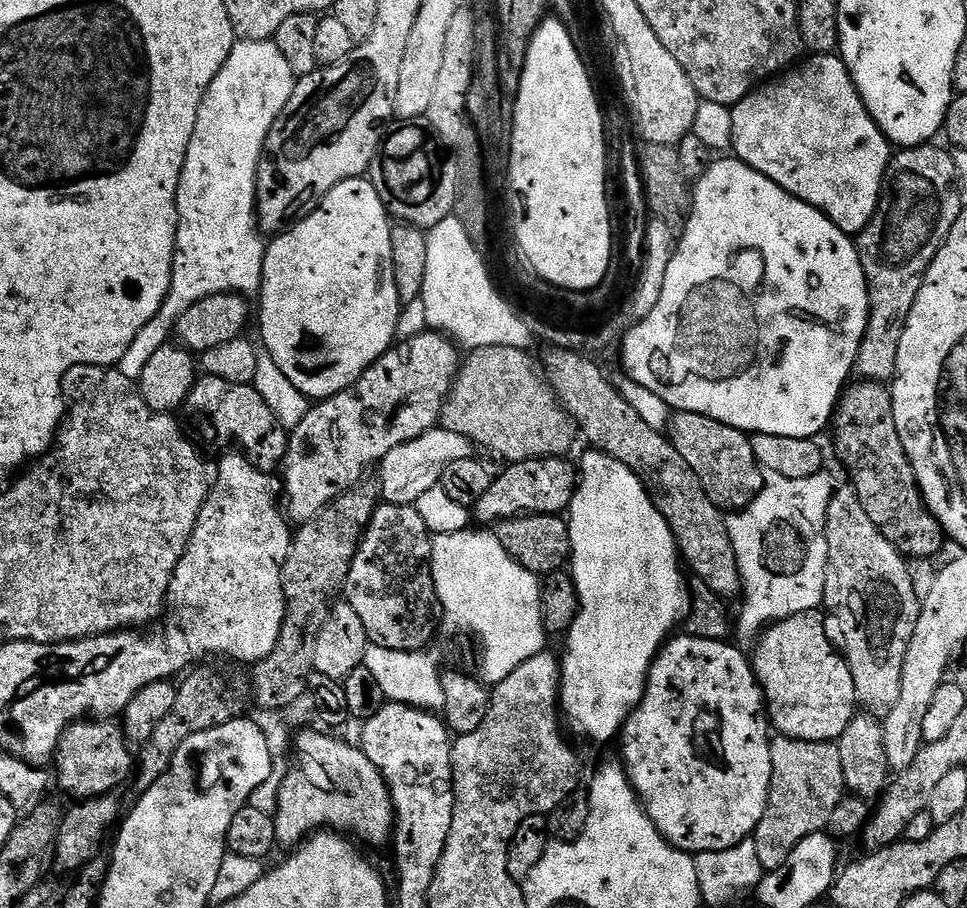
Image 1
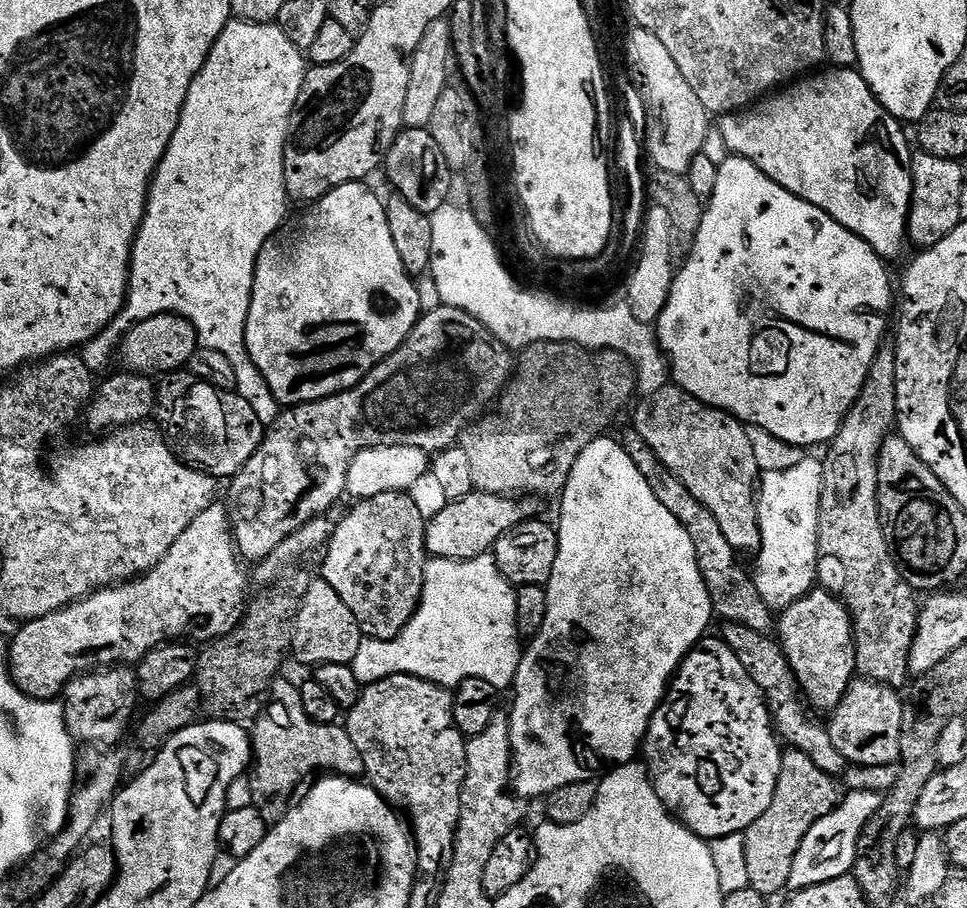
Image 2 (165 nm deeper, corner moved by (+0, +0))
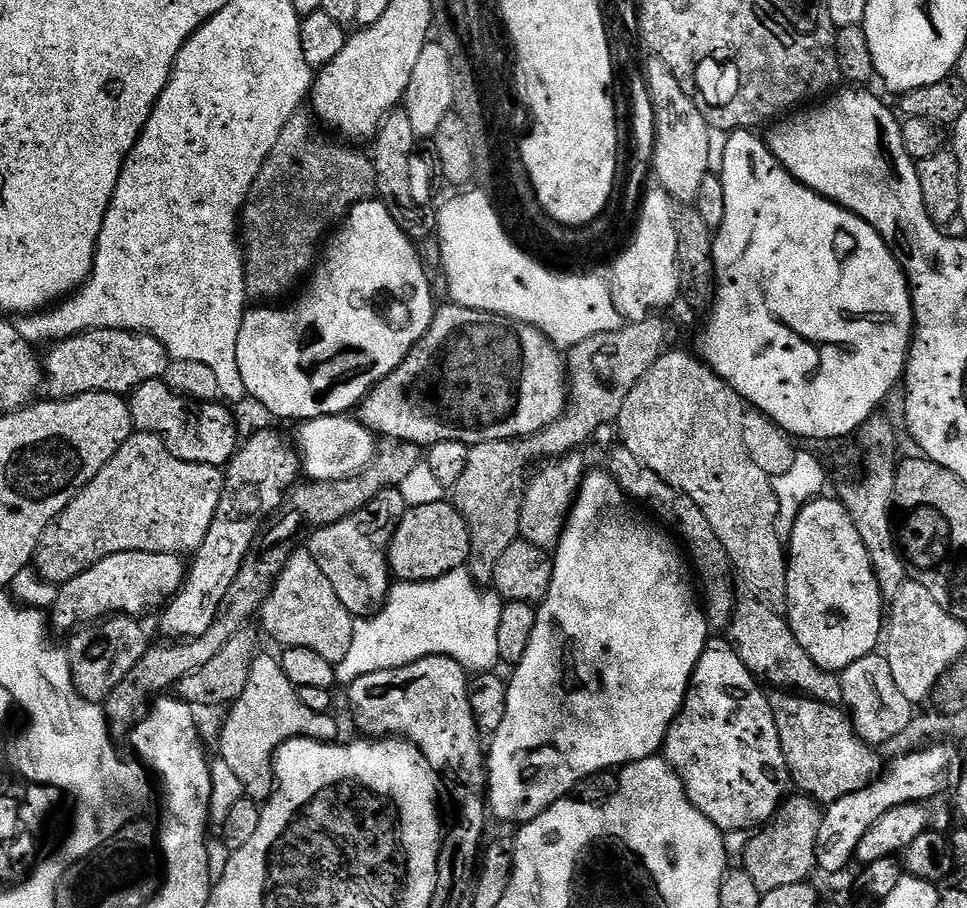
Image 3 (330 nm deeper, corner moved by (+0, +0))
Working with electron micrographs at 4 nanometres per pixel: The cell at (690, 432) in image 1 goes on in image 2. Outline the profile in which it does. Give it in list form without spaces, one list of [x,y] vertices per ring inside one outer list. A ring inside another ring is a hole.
[[[670,382],[658,394],[650,394],[635,405],[636,424],[634,430],[644,439],[646,446],[654,450],[654,454],[714,514],[718,526],[725,536],[726,542],[734,546],[737,554],[756,554],[760,549],[762,534],[759,532],[759,510],[757,508],[758,481],[761,479],[761,471],[758,462],[754,462],[754,450],[750,447],[750,438],[746,438],[746,427],[735,416],[723,412],[720,408],[712,408],[709,404],[703,404],[694,394],[682,390],[680,385]]]

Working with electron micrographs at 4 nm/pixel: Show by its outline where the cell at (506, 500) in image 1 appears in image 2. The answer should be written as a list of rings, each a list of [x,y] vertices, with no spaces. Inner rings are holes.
[[[472,491],[466,498],[453,500],[440,514],[426,524],[426,546],[429,557],[437,560],[473,560],[489,555],[498,538],[523,520],[534,520],[541,515],[541,501],[534,496],[513,498]]]

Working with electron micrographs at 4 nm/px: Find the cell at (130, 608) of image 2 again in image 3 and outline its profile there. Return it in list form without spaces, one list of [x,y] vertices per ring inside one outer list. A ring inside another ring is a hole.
[[[123,552],[102,558],[102,562],[90,566],[63,585],[62,598],[50,609],[51,627],[68,634],[85,622],[109,614],[144,618],[151,608],[163,609],[180,591],[186,579],[185,561],[183,564],[179,559],[183,560],[176,552]]]

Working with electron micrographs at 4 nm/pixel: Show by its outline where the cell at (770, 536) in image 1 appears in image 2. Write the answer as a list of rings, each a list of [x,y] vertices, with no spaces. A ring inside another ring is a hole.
[[[806,456],[789,470],[761,473],[757,508],[762,542],[754,558],[756,572],[754,568],[753,580],[762,594],[762,600],[774,612],[784,611],[817,585],[815,582],[820,559],[817,532],[823,473],[823,461],[812,456]]]

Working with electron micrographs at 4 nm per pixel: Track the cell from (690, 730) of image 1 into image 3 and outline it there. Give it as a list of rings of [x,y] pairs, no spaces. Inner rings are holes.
[[[709,639],[708,647],[700,655],[700,660],[696,663],[696,668],[692,672],[692,683],[688,690],[688,696],[684,699],[684,705],[681,706],[679,714],[676,715],[676,721],[668,727],[668,737],[664,739],[663,759],[667,760],[672,769],[680,775],[680,781],[684,783],[684,789],[688,791],[688,797],[692,805],[698,810],[702,810],[702,814],[706,814],[706,818],[710,818],[710,822],[714,822],[714,826],[718,826],[723,833],[755,829],[757,826],[771,821],[777,815],[778,809],[785,799],[784,791],[790,788],[788,760],[784,757],[784,747],[778,738],[778,726],[774,724],[772,707],[768,705],[768,696],[763,690],[765,691],[761,681],[753,676],[752,672],[742,662],[742,658],[738,658],[738,654],[733,650],[727,639]]]

